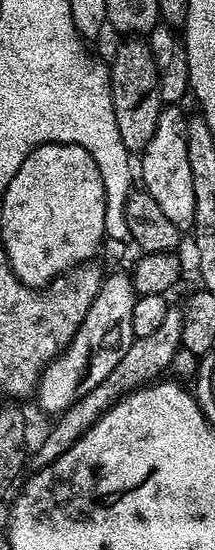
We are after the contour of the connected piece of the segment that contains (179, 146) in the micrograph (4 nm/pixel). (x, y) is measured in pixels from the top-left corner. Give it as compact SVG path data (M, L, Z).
M177 105L162 106L159 113L158 125L155 128L155 133L152 134L150 143L145 147L139 155L141 167L139 163L139 179L143 184L144 190L154 198L159 208L162 209L164 215L170 221L175 221L175 225L182 229L192 228L193 218L195 217L195 185L191 177L191 161L187 159L187 125L189 119L187 115L181 112L182 108Z

